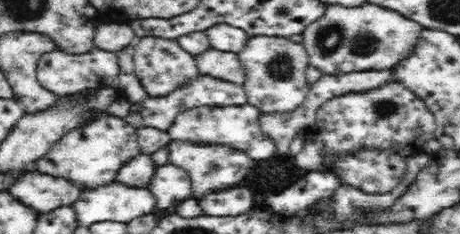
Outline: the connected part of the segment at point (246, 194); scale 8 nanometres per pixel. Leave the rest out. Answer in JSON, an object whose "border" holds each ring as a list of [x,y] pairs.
{"border":[[[226,189],[218,193],[210,193],[202,199],[196,199],[200,206],[201,213],[210,217],[228,217],[242,215],[246,209],[254,203],[254,193],[250,189]]]}

